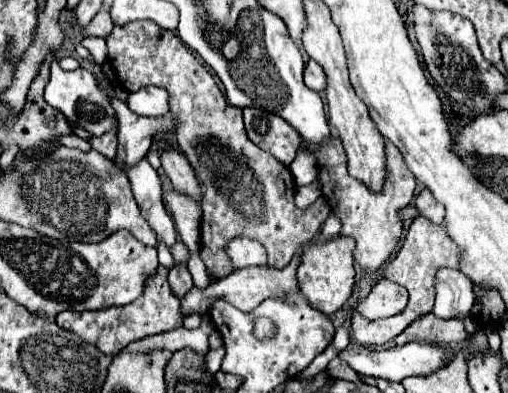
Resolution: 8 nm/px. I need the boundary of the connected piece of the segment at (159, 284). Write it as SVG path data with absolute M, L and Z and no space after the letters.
M158 267L156 275L146 281L144 295L126 307L110 307L110 309L102 309L102 311L82 311L82 313L64 311L64 313L58 313L56 323L62 329L78 333L84 341L88 341L90 345L96 345L104 355L118 353L128 343L144 339L148 335L178 329L178 327L182 327L184 315L180 311L180 301L172 295L172 291L168 287L166 275L168 275L168 269Z

